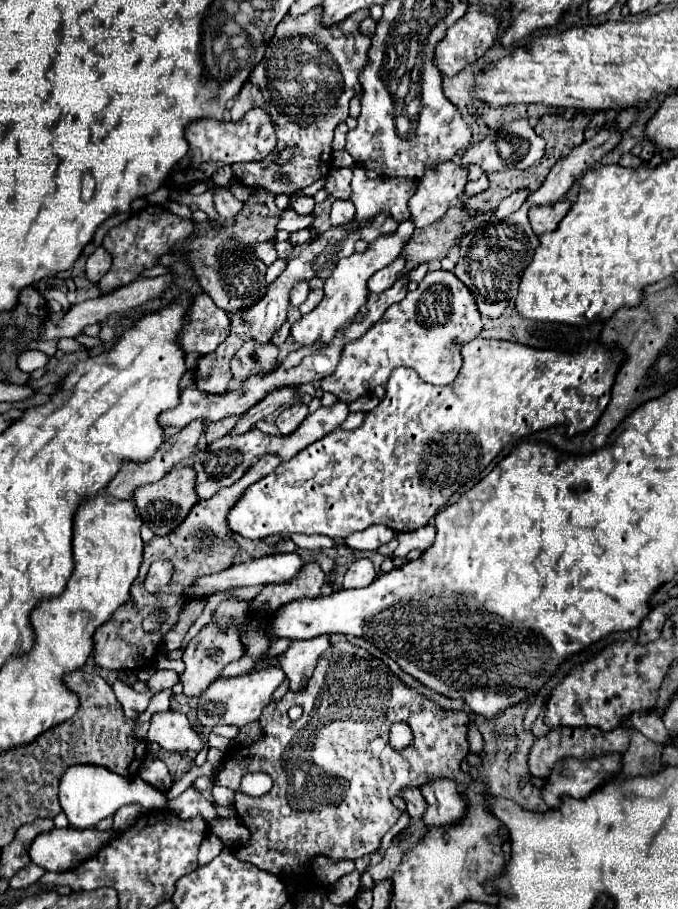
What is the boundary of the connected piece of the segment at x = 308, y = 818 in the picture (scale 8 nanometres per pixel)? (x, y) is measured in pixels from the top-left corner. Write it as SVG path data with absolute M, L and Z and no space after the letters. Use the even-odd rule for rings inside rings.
M347 640L331 644L325 654L319 656L317 668L301 692L287 692L279 702L271 702L261 714L261 726L263 736L259 742L231 748L225 754L225 762L215 774L215 784L235 790L233 808L239 820L251 830L251 842L241 846L237 856L261 870L277 874L287 884L289 892L293 892L291 872L319 854L333 860L356 860L375 852L381 838L395 826L402 814L393 806L391 798L399 796L409 786L421 788L439 778L449 778L461 784L459 764L469 754L467 712L439 708L413 688L401 684L381 660ZM295 704L303 708L303 716L297 722L291 722L287 710ZM399 720L409 722L415 740L407 750L397 752L389 746L389 726ZM249 772L269 774L273 778L273 788L259 798L245 796L239 792L239 782ZM253 848L273 848L277 854L253 856Z

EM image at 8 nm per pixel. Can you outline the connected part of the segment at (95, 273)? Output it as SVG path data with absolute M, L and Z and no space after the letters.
M99 246L87 260L87 278L97 284L105 276L105 272L111 268L111 260L113 256L109 256L109 252L103 250L103 246Z

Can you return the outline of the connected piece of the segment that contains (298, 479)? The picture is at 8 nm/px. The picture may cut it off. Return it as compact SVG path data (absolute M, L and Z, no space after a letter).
M475 338L471 344L465 344L461 354L463 368L457 380L447 386L425 384L411 368L397 368L385 386L385 398L367 414L361 428L349 432L341 428L333 430L249 486L227 516L229 528L251 540L273 534L287 536L287 532L347 538L373 524L389 526L395 532L423 528L471 476L493 462L503 446L551 426L565 426L569 438L589 432L611 400L611 386L621 364L621 354L609 352L603 346L566 352L537 350L515 342L485 338Z

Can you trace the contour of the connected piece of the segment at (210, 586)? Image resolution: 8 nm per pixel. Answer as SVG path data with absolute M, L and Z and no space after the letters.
M297 552L291 554L269 554L245 564L233 564L231 568L203 576L195 582L195 588L189 592L191 598L207 598L215 592L239 586L267 586L267 584L285 584L293 580L301 568L303 558Z

